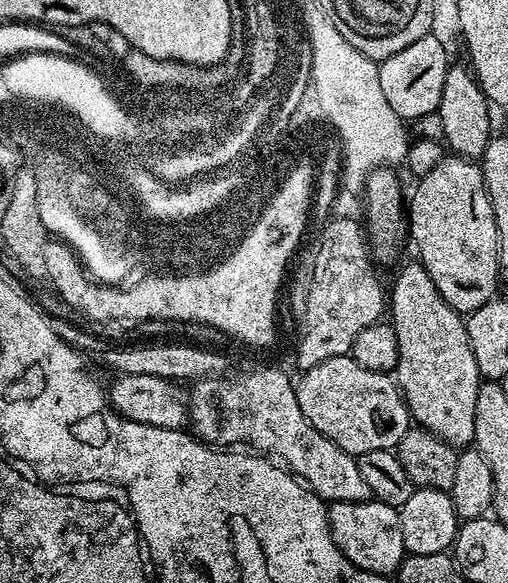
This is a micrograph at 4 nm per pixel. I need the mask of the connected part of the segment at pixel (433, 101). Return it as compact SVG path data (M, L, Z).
M436 35L418 39L418 43L410 43L410 47L402 47L402 51L383 58L379 66L382 95L386 95L386 103L390 103L390 107L394 107L394 111L405 122L411 123L417 117L439 110L450 60L448 61L448 53Z

